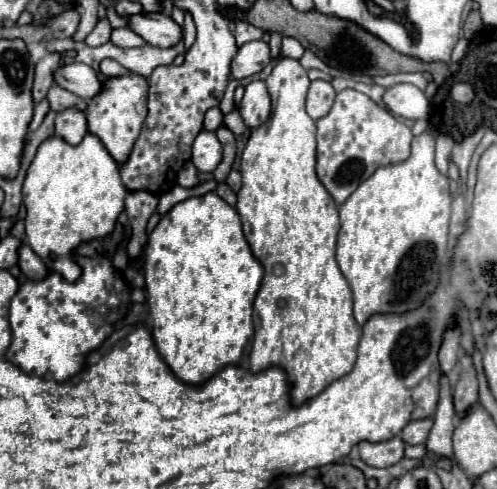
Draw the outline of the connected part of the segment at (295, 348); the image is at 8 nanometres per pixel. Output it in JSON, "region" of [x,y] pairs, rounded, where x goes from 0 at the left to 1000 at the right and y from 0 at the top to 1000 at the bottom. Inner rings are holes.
{"region":[[[561,119],[533,168],[545,192],[545,237],[505,270],[493,294],[485,319],[489,380],[477,397],[473,421],[489,454],[493,487],[533,548],[533,564],[509,622],[513,687],[501,753],[505,761],[525,761],[541,748],[565,748],[581,769],[590,826],[602,830],[638,810],[678,773],[706,761],[718,732],[714,712],[726,691],[726,671],[710,650],[706,589],[674,532],[682,429],[634,356],[638,258],[634,245],[614,229],[614,196],[622,184],[618,143],[590,119]]]}

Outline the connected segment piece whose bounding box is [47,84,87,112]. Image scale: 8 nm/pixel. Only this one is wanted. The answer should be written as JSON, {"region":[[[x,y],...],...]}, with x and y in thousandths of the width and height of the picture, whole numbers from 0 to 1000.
{"region":[[[115,172],[99,180],[95,204],[99,204],[103,225],[111,225],[111,229],[127,229],[131,221],[171,221],[171,217],[175,217],[159,196],[143,192],[139,184],[127,184],[127,180],[115,176]]]}

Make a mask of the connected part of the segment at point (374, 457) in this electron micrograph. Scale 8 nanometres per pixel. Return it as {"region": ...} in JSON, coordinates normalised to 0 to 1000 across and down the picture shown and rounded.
{"region":[[[795,892],[779,904],[759,904],[759,908],[726,904],[722,908],[726,941],[734,949],[759,953],[759,957],[779,957],[779,953],[799,949],[811,937],[811,920],[815,920],[815,908],[803,892]]]}

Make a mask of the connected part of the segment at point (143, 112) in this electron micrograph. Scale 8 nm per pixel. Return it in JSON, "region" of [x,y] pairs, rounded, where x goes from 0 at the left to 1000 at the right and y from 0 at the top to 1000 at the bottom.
{"region":[[[252,151],[252,155],[227,155],[215,160],[203,176],[203,184],[179,204],[179,217],[171,225],[179,270],[199,278],[219,315],[247,335],[260,323],[264,299],[272,294],[280,266],[288,258],[288,245],[296,237],[296,160],[280,151]]]}

